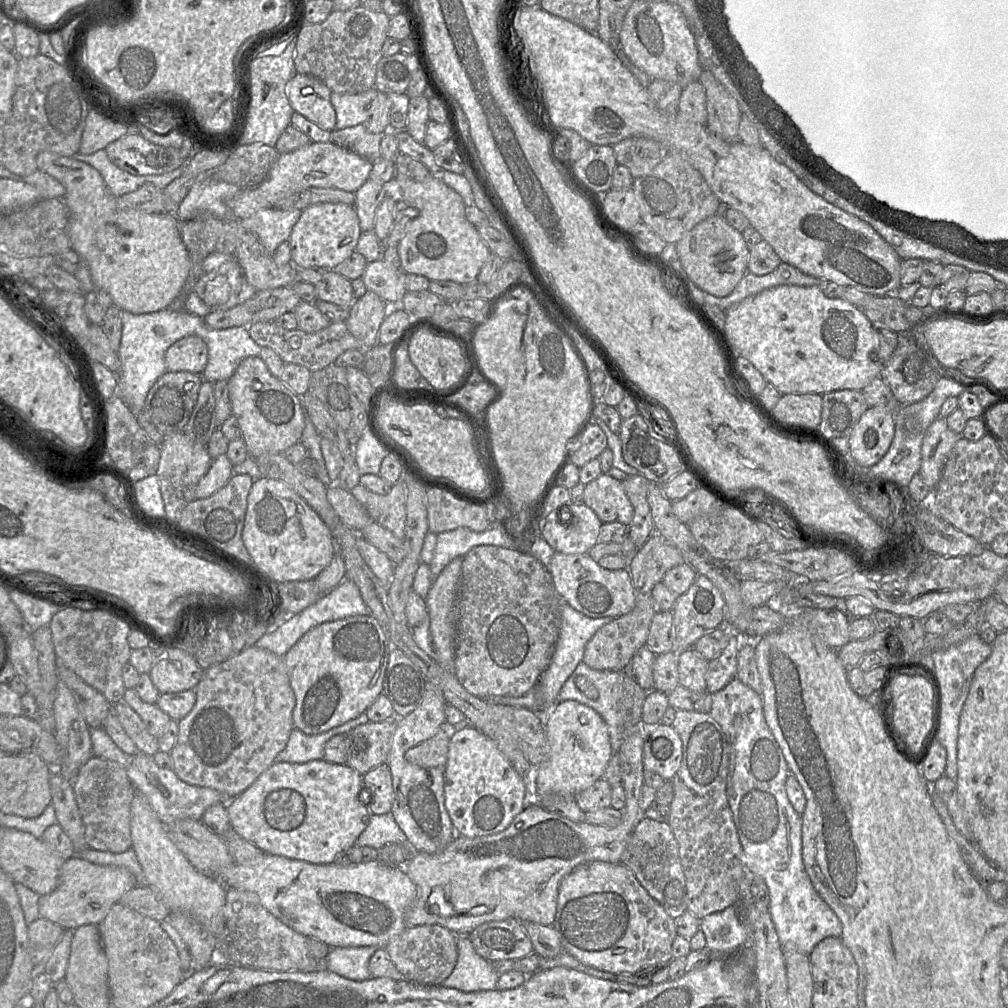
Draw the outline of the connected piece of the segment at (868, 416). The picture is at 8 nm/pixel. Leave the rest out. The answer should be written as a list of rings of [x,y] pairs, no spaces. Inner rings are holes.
[[[880,405],[869,407],[848,439],[852,459],[860,466],[875,465],[887,453],[894,432],[894,411]]]

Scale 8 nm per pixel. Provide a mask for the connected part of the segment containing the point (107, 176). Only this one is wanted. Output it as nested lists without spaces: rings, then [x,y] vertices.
[[[105,149],[88,155],[77,152],[72,157],[95,168],[101,174],[110,193],[116,197],[133,192],[145,183],[151,183],[164,190],[173,180],[183,174],[183,166],[181,166],[162,175],[132,175],[114,165],[109,160]]]

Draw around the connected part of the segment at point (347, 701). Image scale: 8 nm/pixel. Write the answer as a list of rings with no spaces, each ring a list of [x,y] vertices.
[[[372,615],[325,622],[304,634],[284,655],[296,699],[294,728],[320,734],[365,713],[383,693],[391,649],[383,628]]]

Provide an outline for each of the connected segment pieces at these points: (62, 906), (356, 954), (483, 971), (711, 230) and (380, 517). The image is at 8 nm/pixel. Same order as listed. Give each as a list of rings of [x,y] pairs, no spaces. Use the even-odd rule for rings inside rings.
[[[73,855],[63,862],[56,888],[39,897],[38,912],[40,917],[68,930],[85,924],[98,925],[111,907],[136,885],[134,876],[126,868],[93,864]]]
[[[335,947],[331,948],[322,967],[350,980],[363,981],[372,977],[368,963],[374,952],[384,947]]]
[[[457,936],[458,958],[451,974],[441,983],[462,992],[497,989],[499,974],[492,963],[481,957],[468,936]]]
[[[711,216],[688,231],[677,243],[681,265],[689,279],[701,290],[716,296],[728,296],[748,272],[749,249],[742,233],[722,216]]]
[[[403,480],[392,485],[386,495],[376,494],[361,484],[350,492],[363,505],[373,521],[390,530],[397,538],[404,540],[407,486]]]

